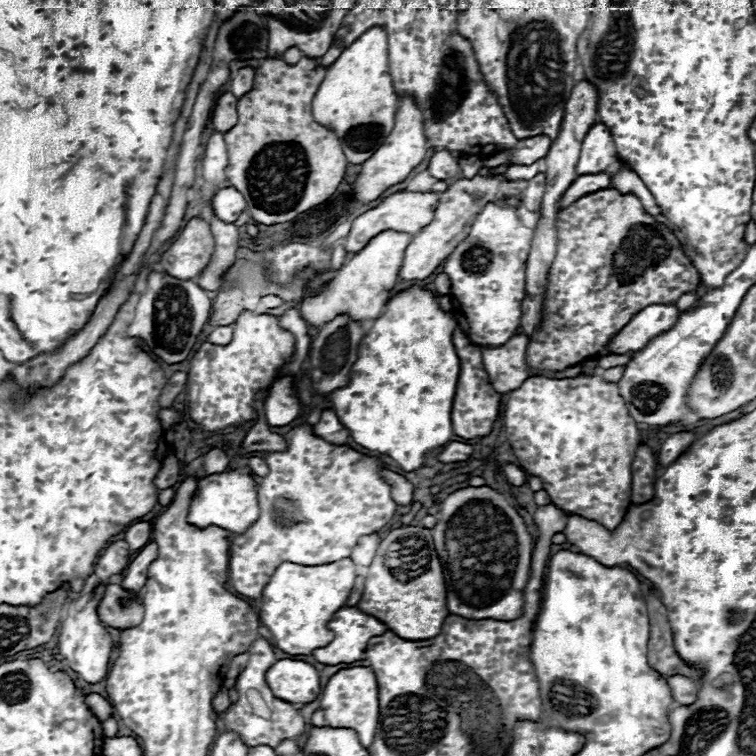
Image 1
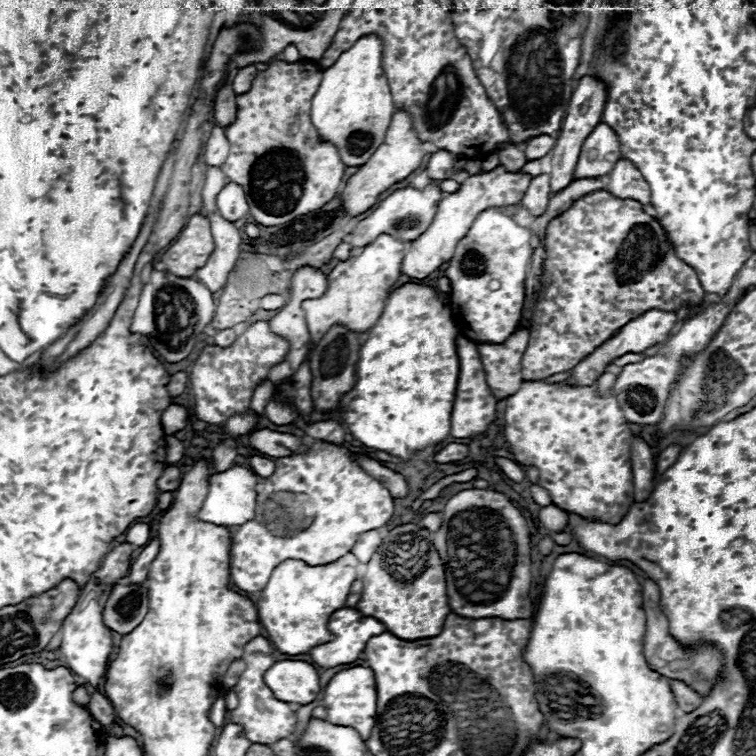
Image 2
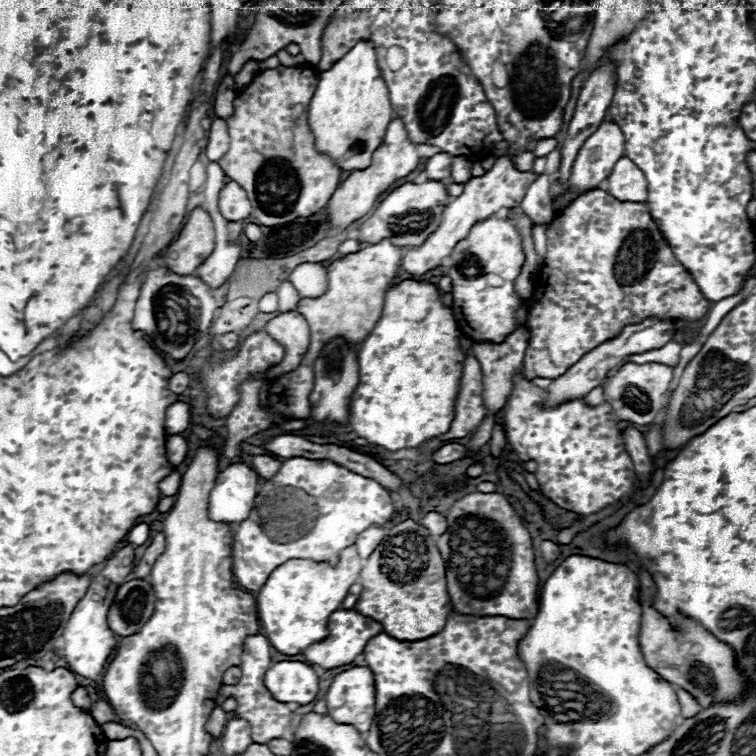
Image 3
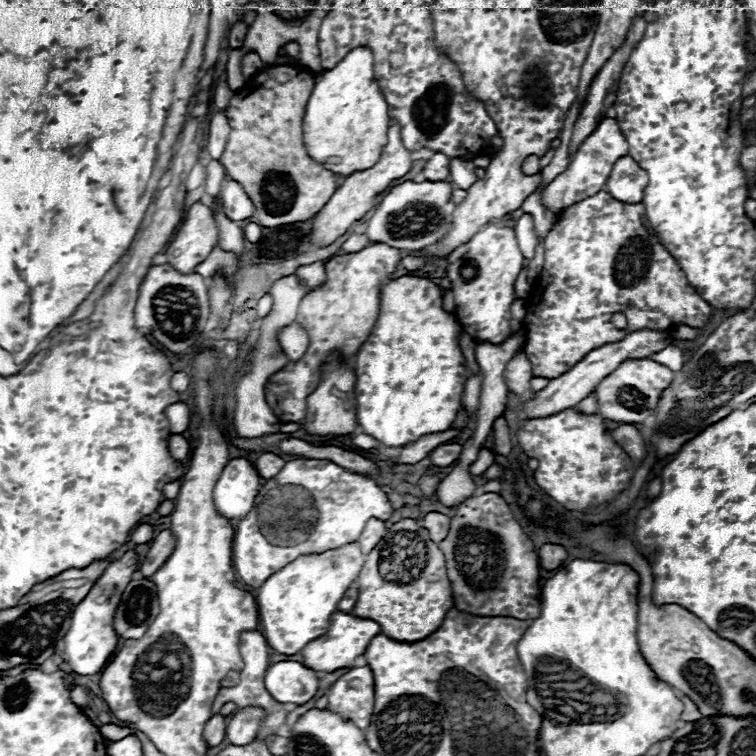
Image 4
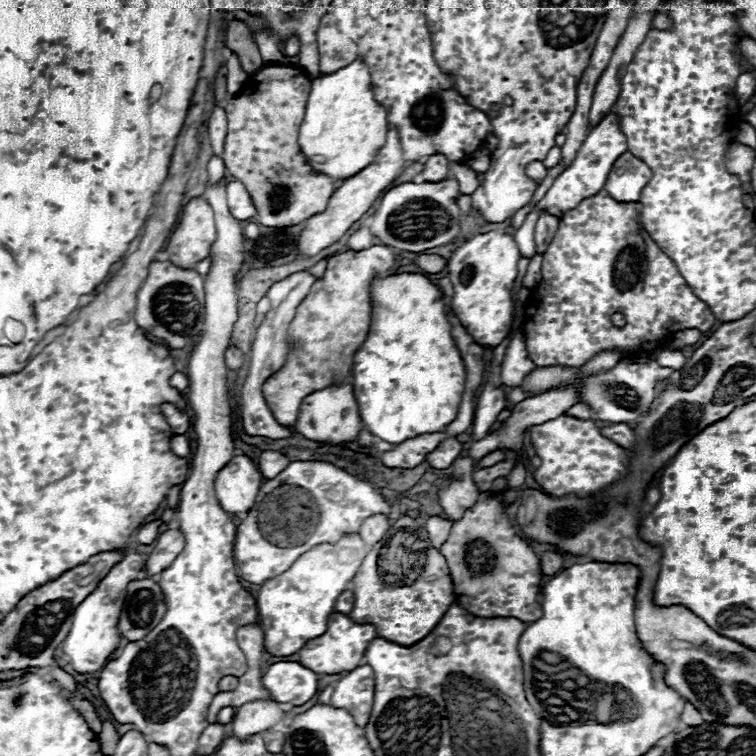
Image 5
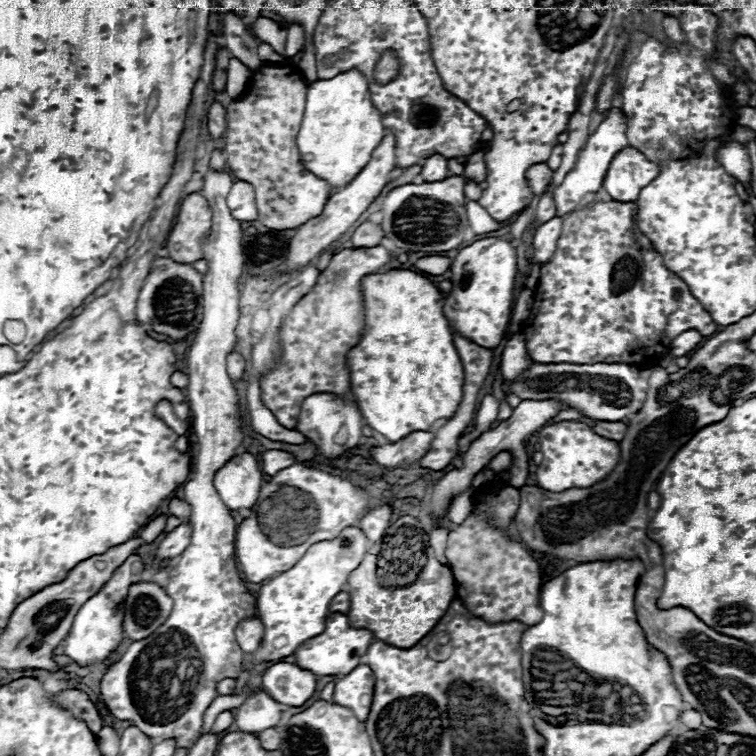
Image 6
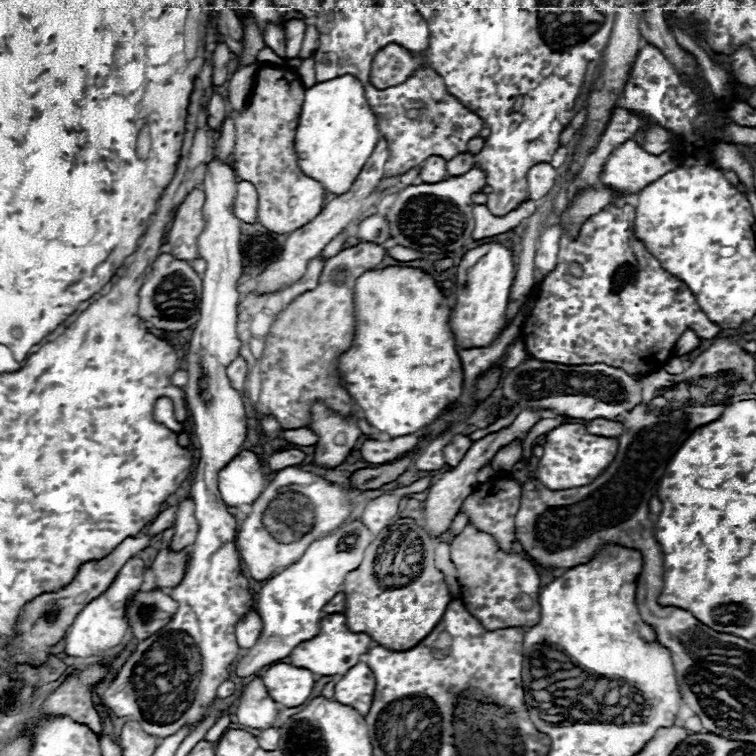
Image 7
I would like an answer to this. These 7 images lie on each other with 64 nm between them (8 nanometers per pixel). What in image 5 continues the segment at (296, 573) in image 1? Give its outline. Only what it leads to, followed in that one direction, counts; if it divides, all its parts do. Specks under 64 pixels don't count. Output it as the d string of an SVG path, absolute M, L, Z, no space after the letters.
M358 534L344 536L338 544L320 544L304 552L286 572L266 580L256 596L266 652L272 656L290 656L308 640L322 636L334 612L336 598L348 588L366 554L368 550Z

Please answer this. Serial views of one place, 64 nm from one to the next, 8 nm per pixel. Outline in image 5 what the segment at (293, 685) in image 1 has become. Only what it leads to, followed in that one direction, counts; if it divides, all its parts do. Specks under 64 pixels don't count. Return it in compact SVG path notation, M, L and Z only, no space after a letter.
M276 662L262 676L264 688L276 702L302 706L318 690L318 674L298 662Z

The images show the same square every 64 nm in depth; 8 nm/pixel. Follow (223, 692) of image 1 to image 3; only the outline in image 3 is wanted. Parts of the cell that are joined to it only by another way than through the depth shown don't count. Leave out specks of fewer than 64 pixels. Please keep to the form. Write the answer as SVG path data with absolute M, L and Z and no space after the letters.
M218 704L218 706L214 706L214 710L212 710L210 718L208 718L208 724L206 724L206 728L208 728L208 732L210 732L214 738L218 738L218 736L220 736L220 732L224 730L226 722L228 722L228 718L226 718L226 712L224 712L224 710L222 710L222 706Z

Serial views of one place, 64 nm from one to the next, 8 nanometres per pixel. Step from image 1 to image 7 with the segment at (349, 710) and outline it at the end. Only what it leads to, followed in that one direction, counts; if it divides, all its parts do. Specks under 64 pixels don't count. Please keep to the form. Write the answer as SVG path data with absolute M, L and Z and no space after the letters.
M358 662L354 668L350 668L350 672L342 676L340 682L336 682L334 700L344 706L352 706L356 712L366 716L372 704L374 684L376 682L372 670L364 662Z

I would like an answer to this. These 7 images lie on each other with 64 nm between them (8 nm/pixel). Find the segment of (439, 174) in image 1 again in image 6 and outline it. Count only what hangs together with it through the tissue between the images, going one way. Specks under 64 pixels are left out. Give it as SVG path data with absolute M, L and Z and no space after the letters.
M434 154L434 156L430 156L430 158L424 160L424 166L422 166L420 174L422 174L422 178L426 182L440 182L440 180L444 180L444 178L450 176L450 172L448 172L448 160L444 156L440 156L440 154Z

